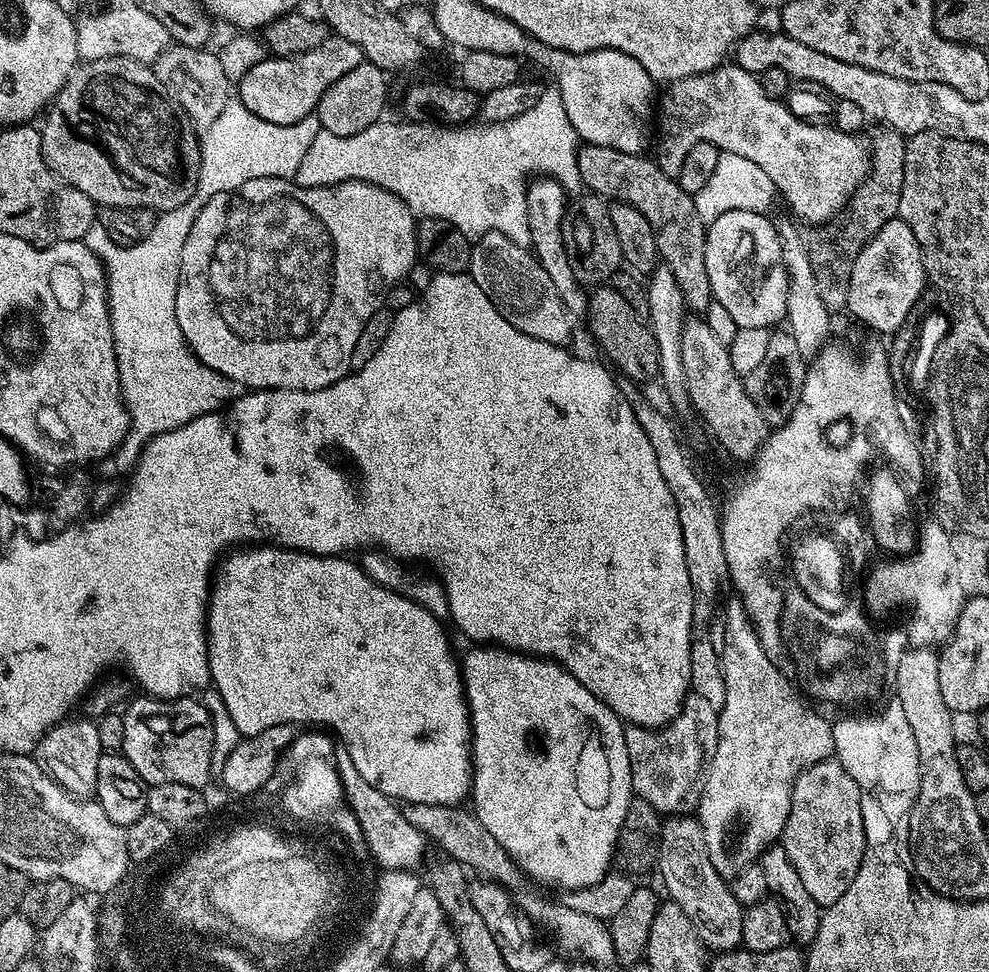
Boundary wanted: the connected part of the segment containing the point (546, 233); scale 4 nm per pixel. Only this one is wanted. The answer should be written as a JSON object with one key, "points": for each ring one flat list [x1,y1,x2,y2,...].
{"points":[[536,178,527,185,526,191,528,194,528,225,532,235,531,251,539,264,546,270,546,274,550,274,550,282,554,282,554,290,558,290,558,294,564,299,564,307,573,317,583,317,588,310,589,293,586,291,585,285,574,274,568,251,564,245,564,235,562,234,566,211,564,187,560,185,559,180]]}

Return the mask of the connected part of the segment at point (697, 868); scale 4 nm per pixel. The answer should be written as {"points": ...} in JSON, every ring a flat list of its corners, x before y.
{"points":[[695,815,670,816,661,823,659,872,668,891,667,899,682,906,682,914,694,922,694,930,705,949,718,953,741,947,744,908,738,898,734,898,729,881,722,879,718,870,714,870,702,826]]}

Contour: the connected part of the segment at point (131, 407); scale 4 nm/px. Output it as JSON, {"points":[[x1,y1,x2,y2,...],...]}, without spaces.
{"points":[[229,99,226,110,218,114,214,126,210,126,210,130,203,133,204,145,198,148,200,173,196,183,196,193,185,204,169,212,159,213,153,232,128,247,120,247,115,244,101,226,94,226,89,230,86,237,88,249,103,264,108,277,108,313,112,327,112,341,118,362,120,393,130,421,130,430,120,443,120,447,116,449,111,458,99,465,102,475,122,475,123,477,131,473,136,467,136,461,140,459,141,452,144,451,144,445,163,437,176,428,186,426,186,422,194,418,221,411,229,401,240,399,242,385,203,364,188,347,182,330,178,326,176,295,178,294,182,246,186,246,186,238,190,234,190,226,194,226,194,218,198,218,198,214,210,198,223,192,231,194,254,178,295,177,298,162,302,162,306,150,310,150,310,142,314,142,314,138,318,138,321,131,320,120,314,114,293,124,275,124,258,118,258,114,250,114,250,110,246,110,246,106,241,104,239,99]]}

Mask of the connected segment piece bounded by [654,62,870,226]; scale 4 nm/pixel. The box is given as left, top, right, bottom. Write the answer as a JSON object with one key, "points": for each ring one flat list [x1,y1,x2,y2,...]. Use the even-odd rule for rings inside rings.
{"points":[[734,62,720,65,714,71,700,72,698,75,671,81,665,88,666,92,663,91,658,100,658,142,654,159,668,176,679,177,683,159,691,147,698,142,710,142,721,152,738,154,757,163,759,169,764,170,773,182,775,191,780,196,784,195,784,200,792,207,797,221,809,220,809,225,822,226,839,215,868,174,870,152,865,141,863,144,859,140,859,135,840,132,835,126,824,122,800,120,791,112,787,103,767,96,759,79,752,72,742,70]]}

